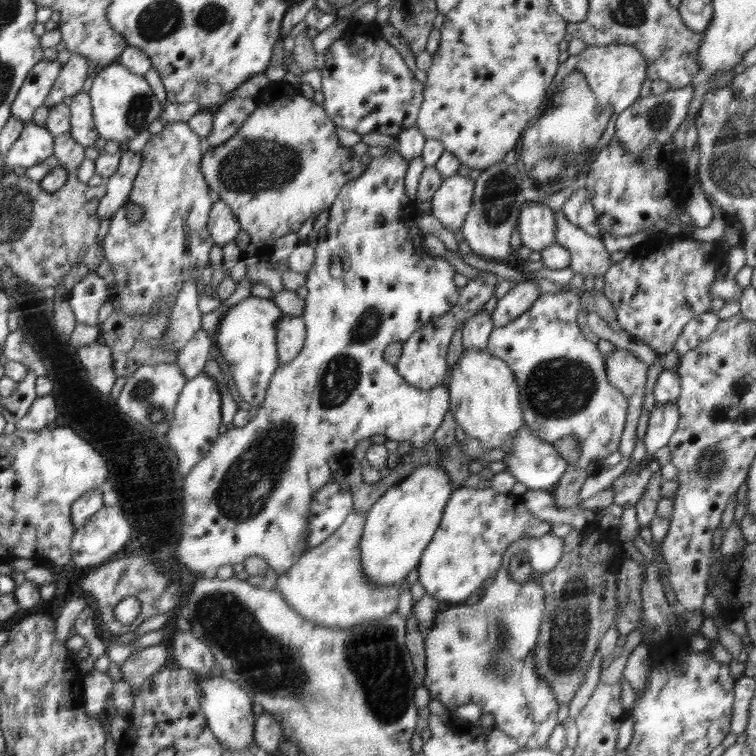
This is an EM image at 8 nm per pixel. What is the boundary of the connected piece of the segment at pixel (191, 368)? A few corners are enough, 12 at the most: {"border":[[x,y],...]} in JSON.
{"border":[[200,329],[178,352],[186,381],[203,373],[212,333]]}

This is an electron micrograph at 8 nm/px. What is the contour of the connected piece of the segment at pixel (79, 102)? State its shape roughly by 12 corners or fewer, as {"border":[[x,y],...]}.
{"border":[[80,91],[67,101],[72,138],[94,147],[99,132],[90,93]]}

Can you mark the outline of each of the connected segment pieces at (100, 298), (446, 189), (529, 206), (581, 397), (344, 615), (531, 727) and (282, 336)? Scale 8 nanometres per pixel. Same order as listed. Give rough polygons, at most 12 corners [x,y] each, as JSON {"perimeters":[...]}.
{"perimeters":[[[88,274],[68,303],[77,322],[98,325],[108,284]],[[445,178],[431,198],[444,228],[463,227],[472,208],[475,181]],[[524,203],[517,224],[522,245],[555,244],[555,209]],[[541,295],[486,350],[514,373],[525,425],[576,436],[595,473],[629,404],[576,322]],[[352,513],[276,577],[305,620],[350,628],[388,616],[395,584],[363,575],[368,513]],[[519,536],[484,598],[440,611],[424,637],[424,686],[475,702],[520,749],[559,726],[535,671],[544,590],[563,538]],[[284,315],[277,324],[280,364],[288,364],[305,343],[305,322]]]}

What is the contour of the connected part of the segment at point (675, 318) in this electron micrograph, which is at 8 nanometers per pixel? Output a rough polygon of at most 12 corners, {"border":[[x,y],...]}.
{"border":[[684,231],[608,268],[621,328],[663,357],[727,256]]}

